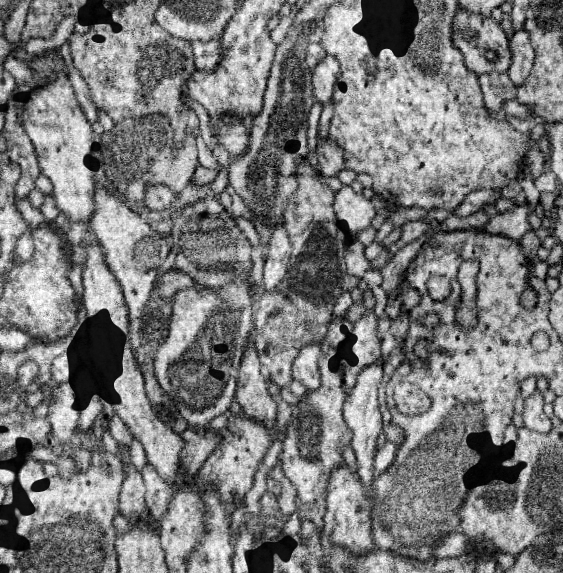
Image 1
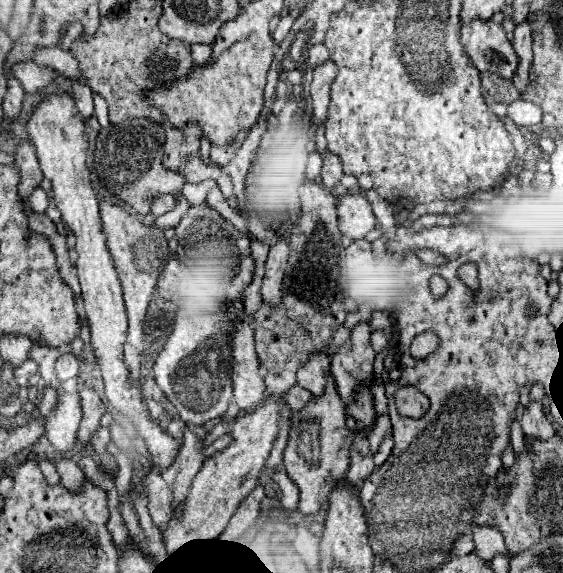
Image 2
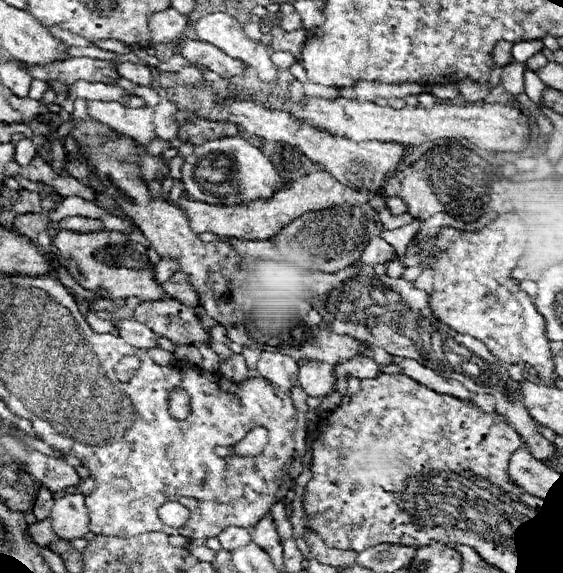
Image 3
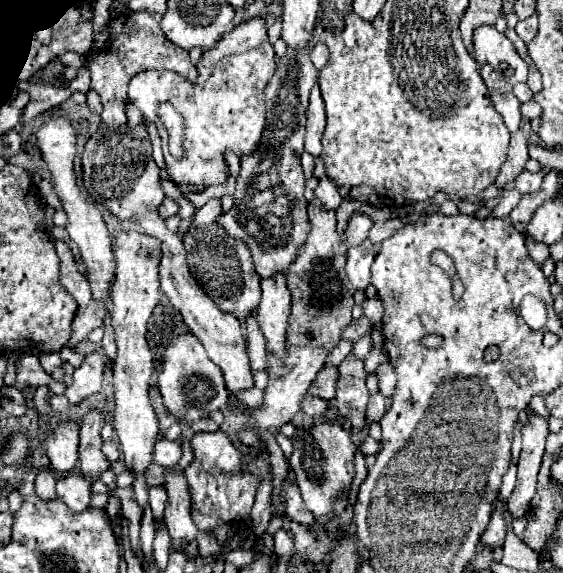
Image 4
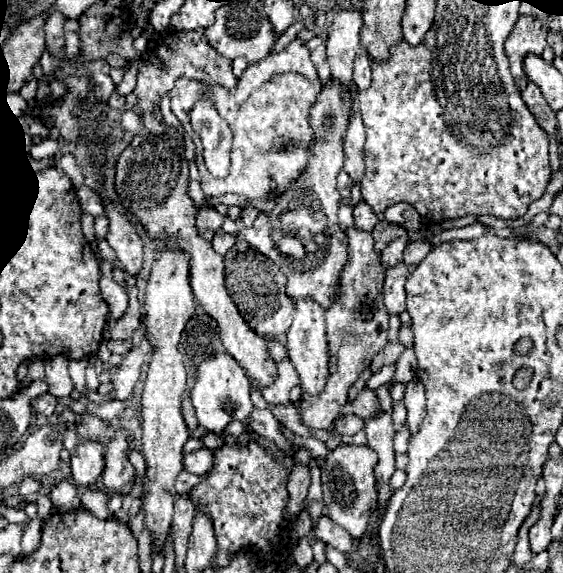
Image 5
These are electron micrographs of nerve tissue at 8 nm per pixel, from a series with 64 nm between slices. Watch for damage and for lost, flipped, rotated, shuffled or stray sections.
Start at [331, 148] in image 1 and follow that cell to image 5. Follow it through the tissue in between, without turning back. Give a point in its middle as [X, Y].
[366, 220]

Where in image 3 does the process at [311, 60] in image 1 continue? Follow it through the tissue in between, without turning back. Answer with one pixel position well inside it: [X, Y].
[486, 403]

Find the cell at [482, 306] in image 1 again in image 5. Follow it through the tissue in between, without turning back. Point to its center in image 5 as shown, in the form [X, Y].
[469, 301]

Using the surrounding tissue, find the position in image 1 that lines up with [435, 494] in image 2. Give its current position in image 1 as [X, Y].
[435, 494]

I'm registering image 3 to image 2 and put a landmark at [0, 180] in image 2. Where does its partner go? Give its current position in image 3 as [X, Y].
[479, 59]

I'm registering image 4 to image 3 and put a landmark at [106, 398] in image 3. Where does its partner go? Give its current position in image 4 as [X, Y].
[447, 412]

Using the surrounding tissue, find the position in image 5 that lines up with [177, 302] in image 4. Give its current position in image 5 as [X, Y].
[210, 312]

